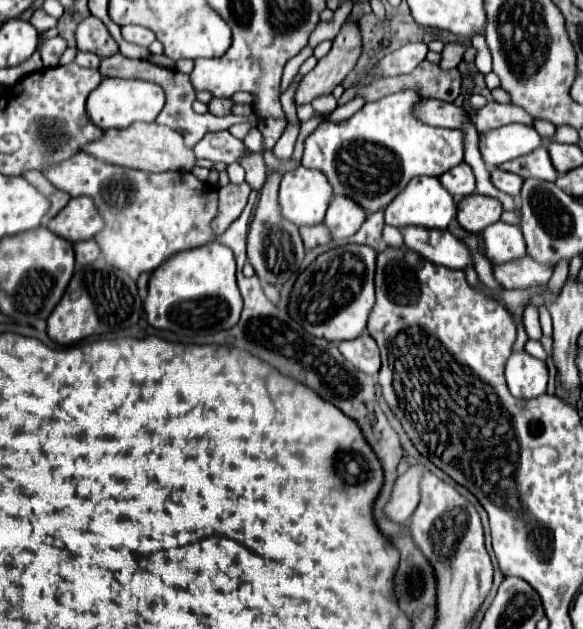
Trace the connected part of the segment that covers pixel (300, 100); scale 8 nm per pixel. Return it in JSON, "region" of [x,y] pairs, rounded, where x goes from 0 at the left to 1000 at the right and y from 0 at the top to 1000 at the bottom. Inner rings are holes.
{"region":[[[595,32],[571,64],[568,83],[544,99],[544,105],[516,124],[506,146],[506,169],[533,165],[547,153],[561,153],[605,111],[619,86],[619,57],[609,35]]]}

